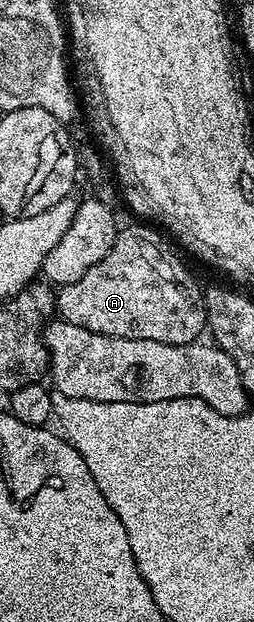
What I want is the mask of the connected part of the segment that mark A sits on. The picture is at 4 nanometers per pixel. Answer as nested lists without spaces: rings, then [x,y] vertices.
[[[142,224],[144,226],[126,226],[123,225],[119,229],[116,240],[112,244],[112,248],[108,252],[108,256],[104,256],[104,260],[100,260],[100,264],[92,264],[92,268],[88,268],[88,272],[84,272],[84,276],[80,280],[76,280],[72,284],[61,287],[56,294],[56,310],[60,315],[61,321],[68,324],[80,324],[80,328],[88,328],[88,332],[100,332],[104,336],[124,336],[125,338],[135,338],[136,340],[156,340],[160,344],[176,344],[183,346],[189,342],[199,341],[201,330],[207,329],[206,325],[206,300],[204,297],[203,287],[198,287],[198,282],[192,275],[186,271],[186,266],[170,251],[170,246],[153,230],[153,225]]]

